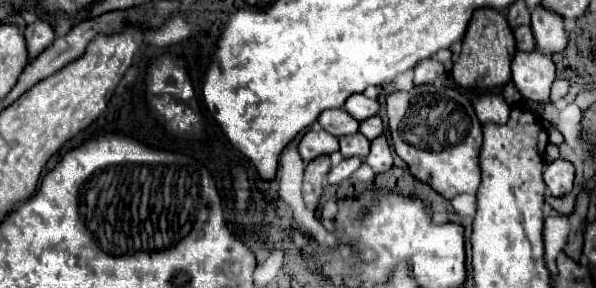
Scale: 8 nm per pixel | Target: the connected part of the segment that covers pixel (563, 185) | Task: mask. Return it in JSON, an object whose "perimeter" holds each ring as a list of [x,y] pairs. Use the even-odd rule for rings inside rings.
{"perimeter":[[[555,159],[545,169],[545,185],[551,195],[563,197],[573,191],[573,179],[575,179],[575,167],[571,161]]]}

